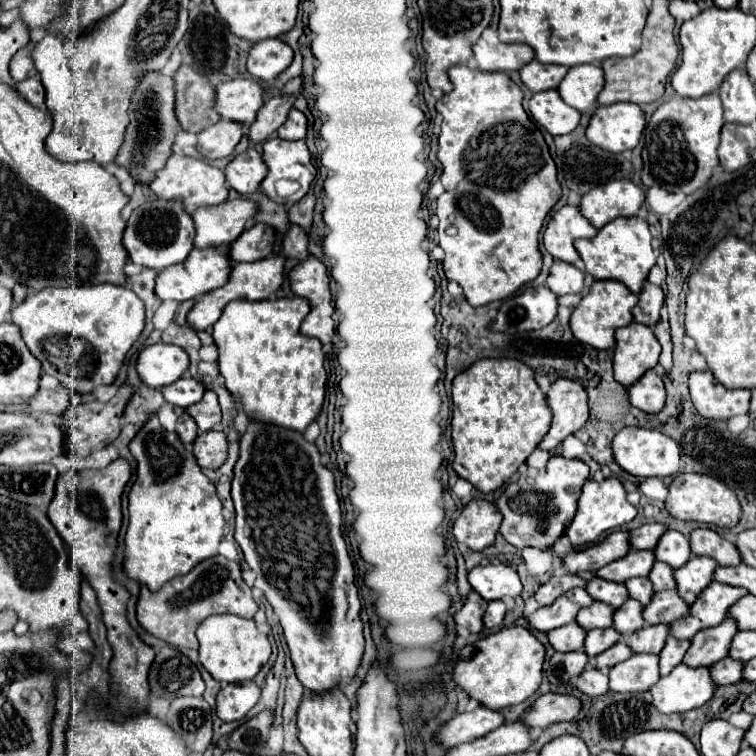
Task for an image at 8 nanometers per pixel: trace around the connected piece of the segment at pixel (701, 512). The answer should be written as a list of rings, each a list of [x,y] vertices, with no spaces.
[[[680,473],[674,477],[670,485],[670,493],[666,497],[666,509],[672,517],[684,519],[684,521],[700,521],[700,523],[712,523],[718,527],[736,527],[742,515],[738,497],[722,483],[718,483],[714,477],[698,475],[698,473]]]

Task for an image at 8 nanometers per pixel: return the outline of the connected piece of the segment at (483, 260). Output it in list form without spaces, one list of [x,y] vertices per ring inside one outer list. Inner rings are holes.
[[[454,65],[448,73],[454,89],[436,103],[436,111],[442,115],[438,159],[444,173],[440,179],[446,189],[436,201],[436,215],[442,221],[438,235],[440,247],[446,253],[446,279],[456,281],[464,289],[472,307],[480,307],[490,301],[502,301],[536,279],[542,269],[542,255],[538,251],[540,229],[550,209],[558,203],[562,189],[548,145],[522,107],[522,89],[506,73],[482,73],[466,65]]]

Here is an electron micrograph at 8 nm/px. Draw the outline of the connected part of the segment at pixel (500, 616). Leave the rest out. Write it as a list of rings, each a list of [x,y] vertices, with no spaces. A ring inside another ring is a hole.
[[[490,601],[488,609],[484,613],[484,625],[488,629],[496,629],[502,625],[504,621],[504,613],[506,613],[506,605],[502,601]]]

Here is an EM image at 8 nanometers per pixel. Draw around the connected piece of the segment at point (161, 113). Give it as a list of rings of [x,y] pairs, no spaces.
[[[146,71],[132,95],[132,107],[128,109],[128,131],[124,135],[124,143],[114,159],[116,165],[128,169],[128,173],[136,179],[136,183],[152,183],[156,177],[156,169],[162,169],[172,155],[174,137],[180,129],[180,121],[176,121],[174,113],[174,79],[164,75],[162,71]]]

